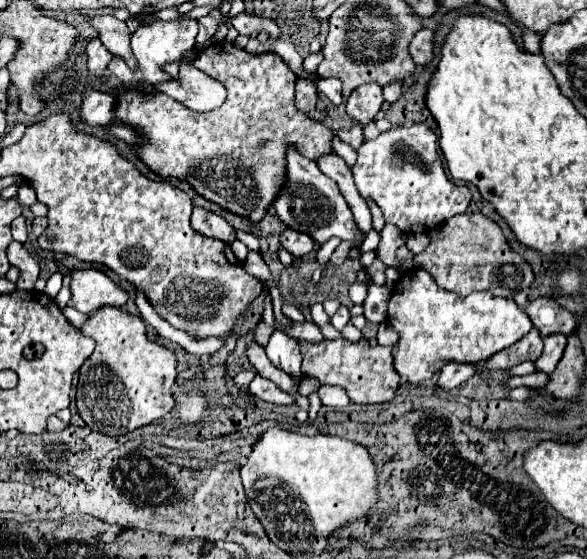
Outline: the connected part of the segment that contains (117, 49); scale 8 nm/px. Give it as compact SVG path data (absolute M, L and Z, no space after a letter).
M95 16L89 20L89 24L113 56L127 60L127 66L135 68L135 56L131 56L131 48L129 48L131 32L125 22L117 20L115 16Z

